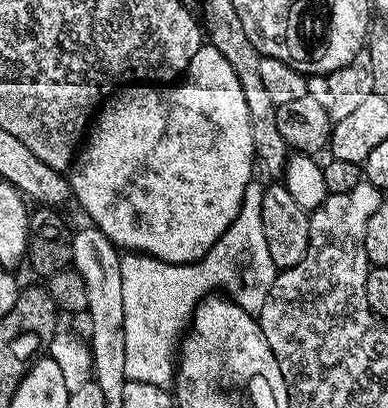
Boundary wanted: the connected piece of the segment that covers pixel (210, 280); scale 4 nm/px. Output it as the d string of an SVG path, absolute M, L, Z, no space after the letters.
M252 181L246 188L242 208L228 231L198 262L170 264L139 252L128 252L120 259L122 301L126 307L126 376L129 382L158 384L168 388L174 382L174 355L192 320L196 306L213 292L223 292L234 304L253 316L262 312L266 296L278 269L270 260L262 224L262 198L265 187Z

